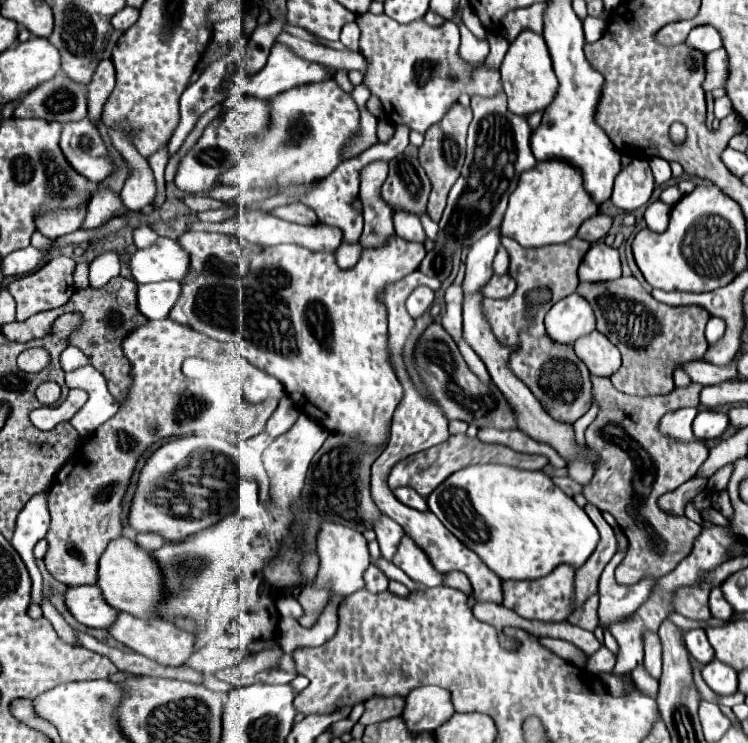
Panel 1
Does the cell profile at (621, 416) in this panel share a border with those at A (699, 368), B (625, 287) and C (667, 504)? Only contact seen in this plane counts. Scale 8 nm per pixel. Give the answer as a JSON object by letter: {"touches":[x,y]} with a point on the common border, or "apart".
{"A":{"touches":[697,382]},"B":{"touches":[637,395]},"C":{"touches":[668,492]}}

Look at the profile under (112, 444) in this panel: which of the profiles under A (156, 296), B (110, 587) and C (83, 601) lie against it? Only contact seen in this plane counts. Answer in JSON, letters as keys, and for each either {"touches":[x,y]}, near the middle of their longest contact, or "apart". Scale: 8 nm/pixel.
{"A":{"touches":[158,319]},"B":{"touches":[102,554]},"C":{"touches":[82,584]}}

